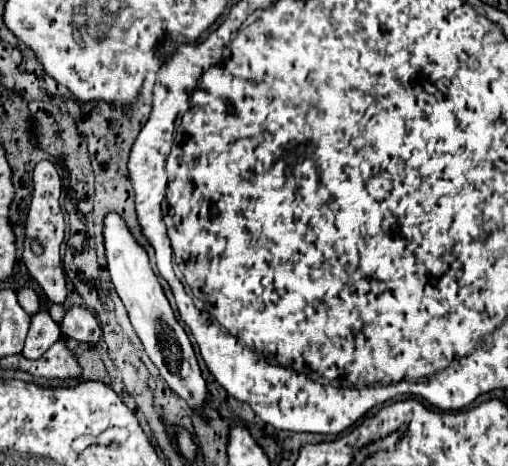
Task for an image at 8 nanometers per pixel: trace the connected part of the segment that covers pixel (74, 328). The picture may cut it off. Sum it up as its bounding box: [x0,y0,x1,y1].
[63,306,101,342]

